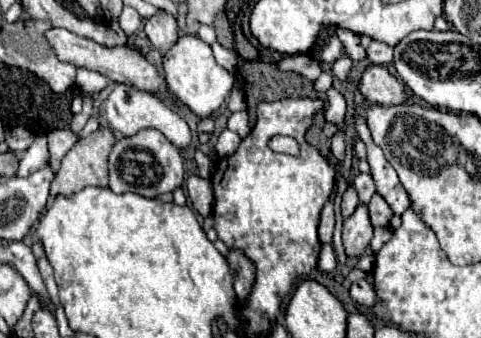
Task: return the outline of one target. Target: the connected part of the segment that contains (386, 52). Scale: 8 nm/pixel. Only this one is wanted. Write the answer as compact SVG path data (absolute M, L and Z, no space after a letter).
M371 41L371 45L367 47L367 59L373 65L387 65L393 61L393 47L389 47L387 43Z

